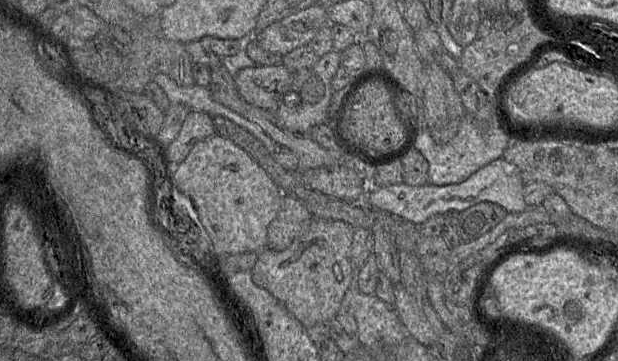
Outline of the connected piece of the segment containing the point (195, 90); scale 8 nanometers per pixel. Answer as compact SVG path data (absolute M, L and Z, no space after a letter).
M163 73L156 74L151 81L164 90L171 104L184 104L190 110L204 112L212 118L215 116L227 118L260 140L271 154L276 150L276 143L257 124L216 102L212 98L210 87L197 84L182 87Z

